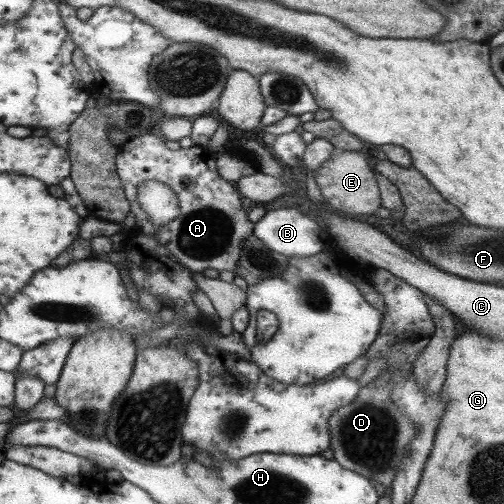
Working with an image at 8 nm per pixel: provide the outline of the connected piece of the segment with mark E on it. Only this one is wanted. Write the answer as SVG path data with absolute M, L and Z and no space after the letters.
M335 150L321 166L309 172L313 172L312 177L325 202L333 210L339 210L340 215L351 218L353 214L375 214L381 207L375 174L369 169L366 159L359 151Z

